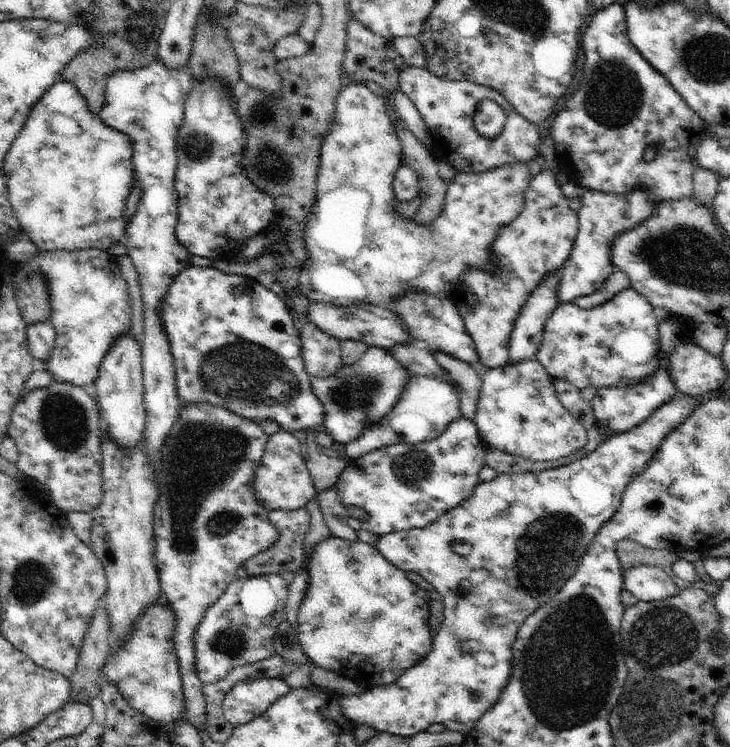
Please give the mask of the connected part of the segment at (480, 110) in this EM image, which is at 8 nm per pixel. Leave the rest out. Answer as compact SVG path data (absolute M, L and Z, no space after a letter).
M484 99L473 111L473 128L476 135L496 138L502 134L507 118L504 109L492 99Z

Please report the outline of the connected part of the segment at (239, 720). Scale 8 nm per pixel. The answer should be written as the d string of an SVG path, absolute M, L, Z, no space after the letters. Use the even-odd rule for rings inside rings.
M246 678L234 684L222 700L224 718L234 727L244 726L264 714L266 710L292 688L284 678Z

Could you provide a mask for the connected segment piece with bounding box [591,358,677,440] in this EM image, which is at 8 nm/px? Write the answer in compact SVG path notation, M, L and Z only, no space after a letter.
M661 358L660 368L646 382L636 382L632 386L616 386L616 388L597 390L597 395L591 400L592 410L594 410L596 420L608 428L604 434L608 440L608 438L612 438L616 434L624 434L624 432L638 426L638 423L644 422L664 402L672 400L676 392L674 380L670 378L670 372L668 372L668 358L666 360Z

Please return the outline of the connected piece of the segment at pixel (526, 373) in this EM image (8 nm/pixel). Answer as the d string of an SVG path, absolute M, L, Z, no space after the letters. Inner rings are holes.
M535 358L529 361L520 360L516 364L507 362L500 367L490 368L483 375L480 387L476 416L472 420L478 429L481 444L488 450L496 448L512 456L520 456L532 462L550 462L568 456L586 446L587 434L581 422L578 422L570 411L558 400L558 389L553 378Z

